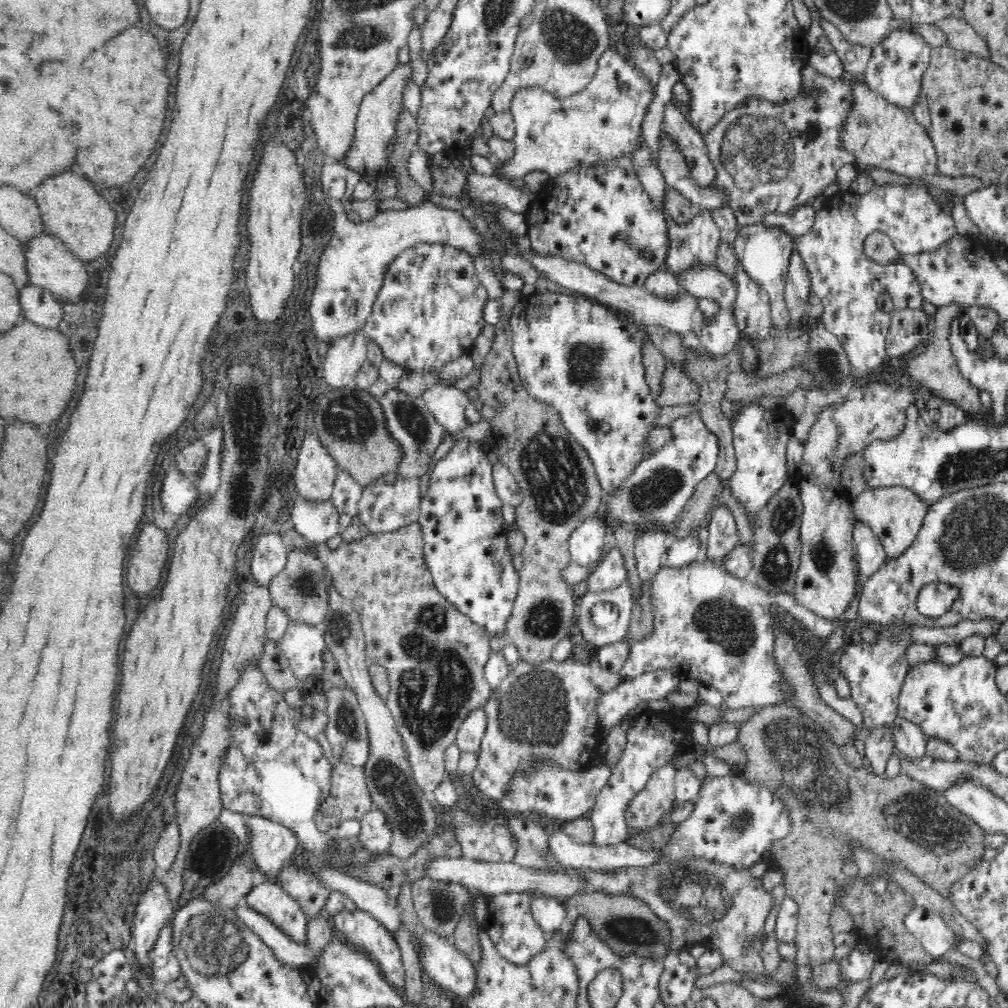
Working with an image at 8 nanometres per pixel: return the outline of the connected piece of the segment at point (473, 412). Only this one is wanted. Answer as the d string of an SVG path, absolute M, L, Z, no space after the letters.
M432 384L422 392L421 397L435 419L449 433L460 433L481 419L478 404L458 389Z

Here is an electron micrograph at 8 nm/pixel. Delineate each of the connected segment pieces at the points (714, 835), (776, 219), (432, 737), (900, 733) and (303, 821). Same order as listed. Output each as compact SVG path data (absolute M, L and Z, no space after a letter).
M706 773L702 778L702 784L696 800L694 810L689 817L675 824L672 842L663 850L671 854L671 858L690 858L701 856L702 858L715 858L731 862L733 866L751 866L760 858L765 858L766 850L776 839L782 839L788 827L788 815L780 803L768 789L762 785L748 785L744 776L729 774L725 776L713 776Z
M804 203L790 212L768 210L760 214L760 223L766 227L779 228L791 238L797 238L810 231L814 222L812 204Z
M418 520L392 532L369 533L353 542L343 542L330 551L325 562L330 572L333 590L352 603L361 622L365 650L374 656L376 664L386 669L389 692L384 704L397 725L410 775L423 797L434 804L434 790L446 779L444 751L455 742L460 722L466 712L488 700L491 690L482 670L489 658L489 630L474 622L436 589L425 561L425 540Z
M898 716L888 729L893 742L908 758L920 758L925 755L929 737L918 724Z
M250 670L244 676L242 684L232 692L232 702L246 702L244 704L246 719L244 725L234 729L234 746L230 747L225 767L221 768L219 783L223 807L235 813L265 816L285 824L290 830L294 830L305 850L312 852L322 864L333 868L344 870L344 866L349 864L352 869L354 865L373 859L373 856L362 848L350 852L349 856L341 856L341 854L332 856L326 852L328 851L327 832L317 828L314 812L318 804L328 796L330 763L324 756L322 747L294 726L294 719L290 717L290 706L284 699L283 692L272 688L258 670Z

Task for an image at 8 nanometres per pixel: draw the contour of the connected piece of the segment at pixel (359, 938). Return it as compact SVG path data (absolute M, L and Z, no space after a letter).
M343 909L334 915L328 916L333 929L339 933L344 939L353 943L358 948L365 951L372 960L374 960L386 978L386 981L396 987L402 987L405 984L405 972L401 958L400 948L392 941L388 932L374 918L371 918L366 912L355 909L348 911Z

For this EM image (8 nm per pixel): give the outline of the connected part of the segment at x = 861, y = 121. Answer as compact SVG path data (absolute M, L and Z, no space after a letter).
M859 80L852 86L852 107L848 110L848 117L842 124L842 130L836 136L836 141L840 142L840 150L850 154L851 164L859 174L863 174L866 168L886 170L886 172L894 172L894 174L916 179L926 178L937 173L937 158L933 142L928 139L924 129L916 122L913 112L894 107L870 90L864 80Z

